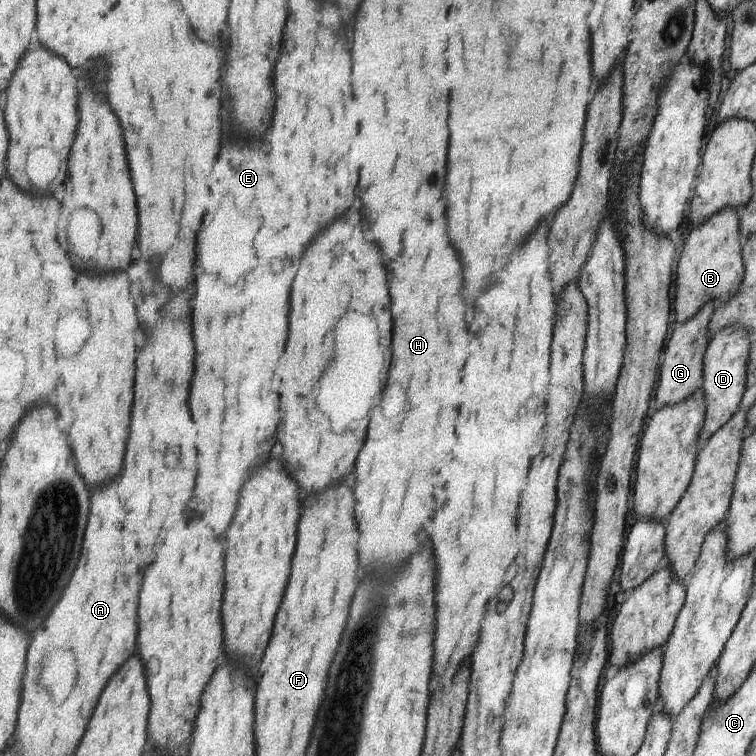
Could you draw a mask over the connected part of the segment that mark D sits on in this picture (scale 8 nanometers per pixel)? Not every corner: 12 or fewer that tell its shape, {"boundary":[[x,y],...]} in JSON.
{"boundary":[[741,326],[709,337],[702,364],[707,440],[739,408],[749,342]]}

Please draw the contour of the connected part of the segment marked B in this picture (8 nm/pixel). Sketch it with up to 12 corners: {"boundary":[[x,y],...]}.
{"boundary":[[723,208],[677,252],[677,323],[742,284],[739,221]]}

